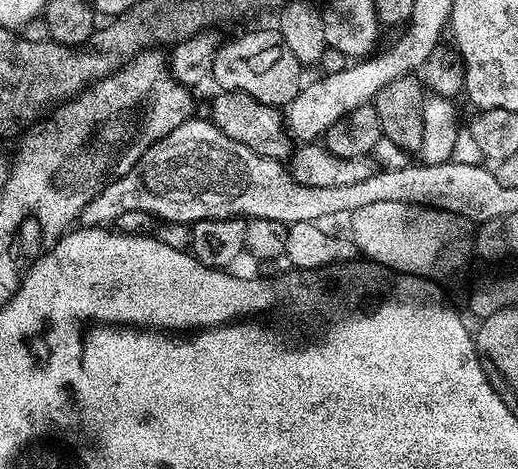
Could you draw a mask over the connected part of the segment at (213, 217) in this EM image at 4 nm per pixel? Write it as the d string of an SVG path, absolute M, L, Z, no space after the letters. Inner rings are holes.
M198 118L186 126L172 131L165 139L160 139L147 154L141 157L124 176L117 177L103 194L99 194L89 208L82 211L79 224L114 220L126 211L142 211L164 223L185 223L191 225L200 221L216 221L232 218L258 218L258 185L266 181L266 169L272 167L273 160L256 155L224 132L219 124Z

